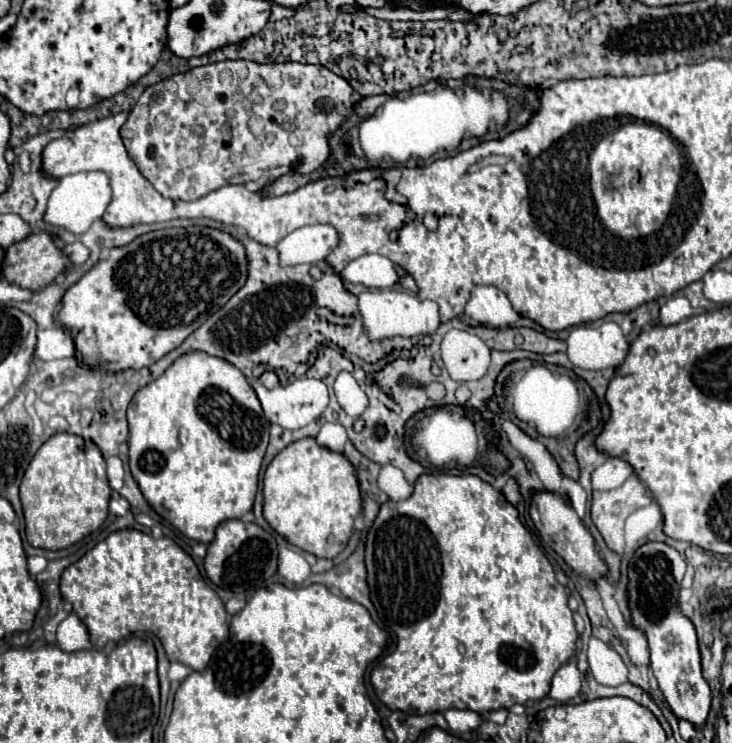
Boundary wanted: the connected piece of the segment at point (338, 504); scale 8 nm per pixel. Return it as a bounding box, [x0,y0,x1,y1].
[264,437,362,559]

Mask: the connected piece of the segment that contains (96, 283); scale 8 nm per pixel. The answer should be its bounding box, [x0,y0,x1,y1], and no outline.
[56,227,248,371]

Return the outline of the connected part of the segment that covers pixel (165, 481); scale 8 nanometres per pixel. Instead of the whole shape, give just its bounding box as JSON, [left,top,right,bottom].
[128,353,268,543]

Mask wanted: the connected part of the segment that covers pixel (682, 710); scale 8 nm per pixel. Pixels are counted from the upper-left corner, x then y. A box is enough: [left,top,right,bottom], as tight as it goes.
[628,543,710,727]

